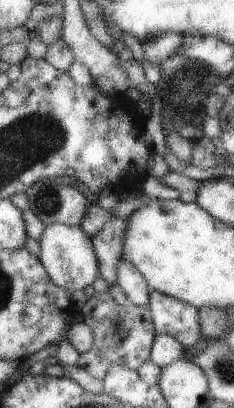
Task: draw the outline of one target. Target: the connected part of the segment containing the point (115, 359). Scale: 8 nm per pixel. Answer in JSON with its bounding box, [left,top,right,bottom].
[77,293,156,380]

